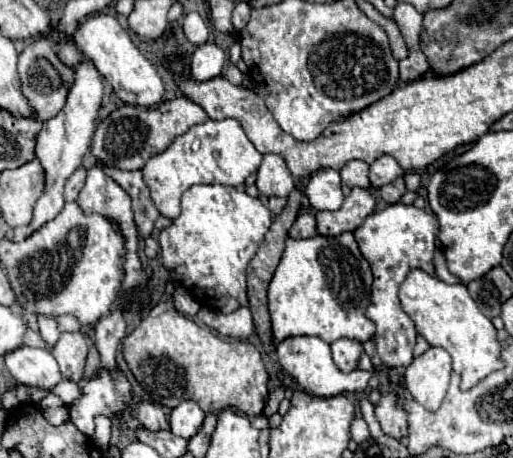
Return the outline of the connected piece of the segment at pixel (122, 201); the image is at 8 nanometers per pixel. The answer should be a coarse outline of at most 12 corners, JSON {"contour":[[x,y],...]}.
{"contour":[[100,167],[88,169],[76,203],[84,215],[98,213],[124,237],[128,293],[144,279],[132,199]]}

